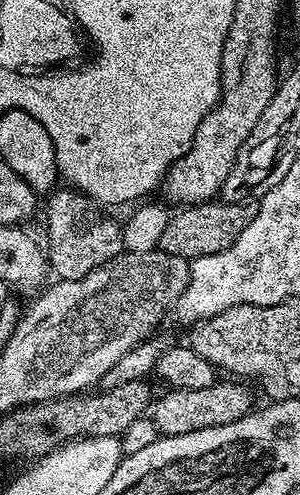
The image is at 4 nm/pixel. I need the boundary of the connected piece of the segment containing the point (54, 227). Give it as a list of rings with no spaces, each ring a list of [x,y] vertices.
[[[59,187],[46,194],[45,209],[47,205],[47,245],[45,241],[45,256],[49,262],[49,269],[61,281],[76,281],[85,279],[97,267],[109,263],[113,258],[124,252],[123,225],[115,222],[111,217],[95,217],[92,221],[83,218],[83,201],[74,188]]]

